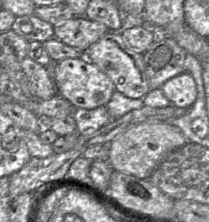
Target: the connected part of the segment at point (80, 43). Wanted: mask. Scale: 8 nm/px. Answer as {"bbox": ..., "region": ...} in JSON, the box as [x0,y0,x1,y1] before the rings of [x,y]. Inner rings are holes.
{"bbox":[54,16,110,54],"region":[[[76,16],[54,25],[54,37],[84,54],[110,30],[103,23]]]}

